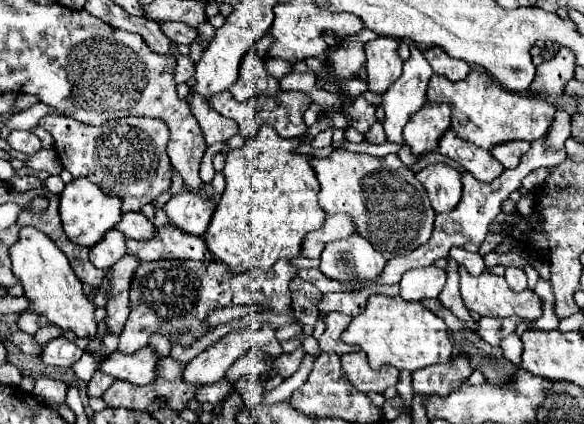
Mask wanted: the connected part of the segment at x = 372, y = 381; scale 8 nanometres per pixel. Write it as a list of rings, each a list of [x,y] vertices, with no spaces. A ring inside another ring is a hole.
[[[363,351],[343,355],[341,363],[347,379],[363,393],[369,393],[369,391],[383,393],[387,387],[393,387],[399,381],[399,371],[393,365],[383,365],[377,371],[373,371]]]

